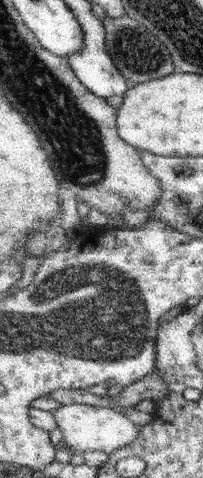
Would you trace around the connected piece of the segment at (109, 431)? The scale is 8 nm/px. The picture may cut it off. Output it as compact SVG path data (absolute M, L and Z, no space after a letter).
M84 404L62 405L54 411L58 429L62 434L62 443L69 447L71 452L84 453L88 451L107 452L111 455L118 449L126 448L134 442L142 429L138 429L136 423L130 421L124 412L116 409Z

